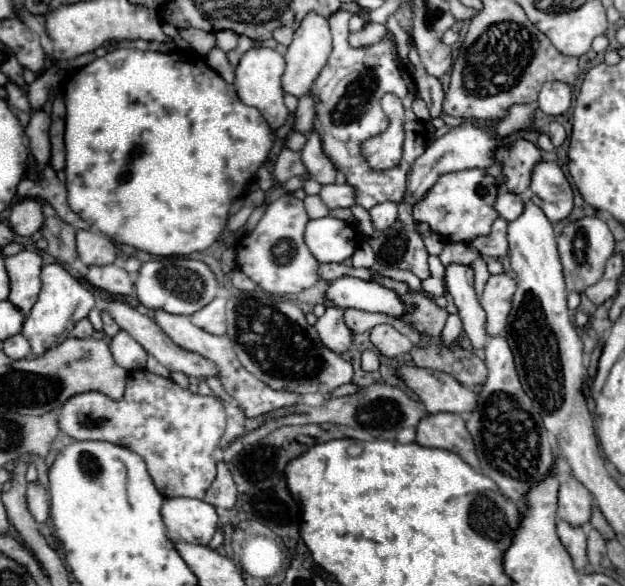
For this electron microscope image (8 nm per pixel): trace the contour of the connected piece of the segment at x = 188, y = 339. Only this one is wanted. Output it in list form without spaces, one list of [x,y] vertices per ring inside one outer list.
[[[156,311],[156,323],[160,325],[160,329],[182,349],[192,351],[192,353],[200,353],[202,357],[206,357],[208,361],[212,361],[218,367],[218,379],[222,381],[224,389],[238,401],[240,409],[244,411],[246,417],[260,417],[264,413],[270,413],[274,409],[280,407],[288,407],[288,405],[296,405],[300,401],[300,393],[290,393],[290,391],[274,391],[270,387],[266,387],[266,383],[262,383],[260,379],[256,379],[254,375],[250,375],[250,371],[246,371],[238,357],[234,355],[234,349],[230,347],[230,339],[226,335],[218,337],[218,335],[210,335],[206,331],[202,331],[200,327],[192,325],[190,317],[184,315],[172,315],[166,311]]]

